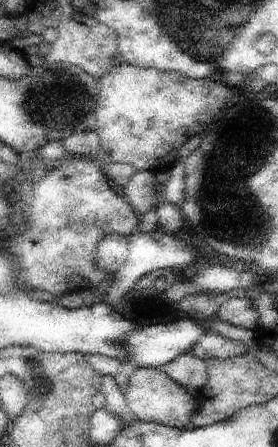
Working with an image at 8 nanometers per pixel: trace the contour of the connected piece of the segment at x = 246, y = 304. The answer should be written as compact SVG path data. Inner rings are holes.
M243 295L230 297L217 303L219 309L214 309L214 315L230 324L255 331L259 326L259 314L251 300Z

